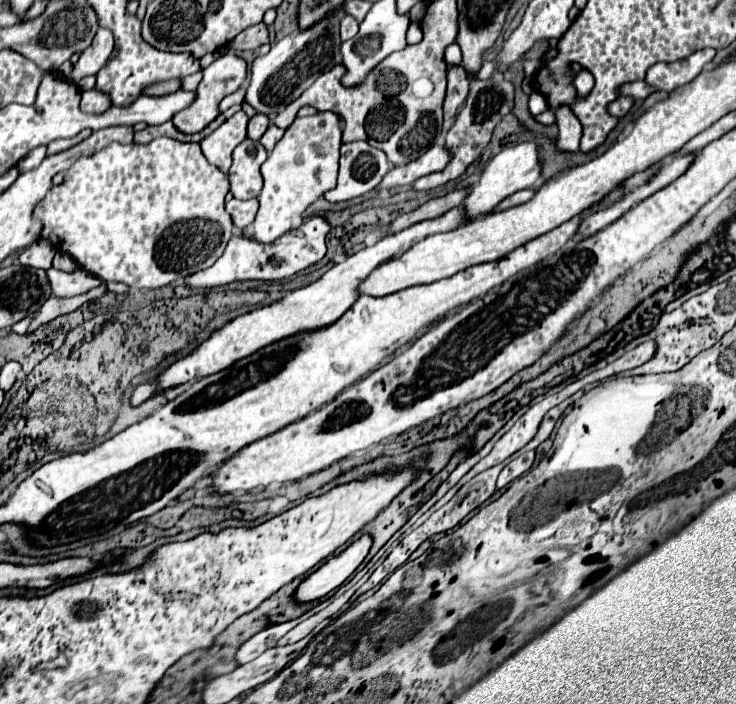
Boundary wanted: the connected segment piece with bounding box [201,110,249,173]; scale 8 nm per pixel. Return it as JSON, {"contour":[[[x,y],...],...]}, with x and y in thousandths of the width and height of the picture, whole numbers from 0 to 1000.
{"contour":[[[325,156],[273,202],[276,219],[289,236],[295,236],[304,246],[310,246],[314,239],[317,210],[336,196],[337,173],[336,162]]]}

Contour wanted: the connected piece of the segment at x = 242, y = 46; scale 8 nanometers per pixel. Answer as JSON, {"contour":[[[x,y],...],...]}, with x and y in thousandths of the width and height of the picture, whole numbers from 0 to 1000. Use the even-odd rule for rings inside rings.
{"contour":[[[352,31],[327,48],[314,60],[317,71],[349,71],[355,63],[365,60],[365,37],[360,31]]]}

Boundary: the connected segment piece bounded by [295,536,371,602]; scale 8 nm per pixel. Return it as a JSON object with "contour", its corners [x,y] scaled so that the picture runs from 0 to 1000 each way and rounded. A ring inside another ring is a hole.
{"contour":[[[490,761],[488,767],[482,767],[469,784],[463,784],[455,793],[447,793],[417,824],[412,824],[406,830],[401,849],[406,849],[406,855],[433,852],[433,849],[444,847],[450,838],[461,835],[485,810],[485,804],[499,790],[501,778],[504,778],[501,761]]]}

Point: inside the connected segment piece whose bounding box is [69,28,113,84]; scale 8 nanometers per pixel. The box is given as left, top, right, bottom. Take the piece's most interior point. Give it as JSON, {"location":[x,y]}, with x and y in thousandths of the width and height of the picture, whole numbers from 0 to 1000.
{"location":[121,88]}

